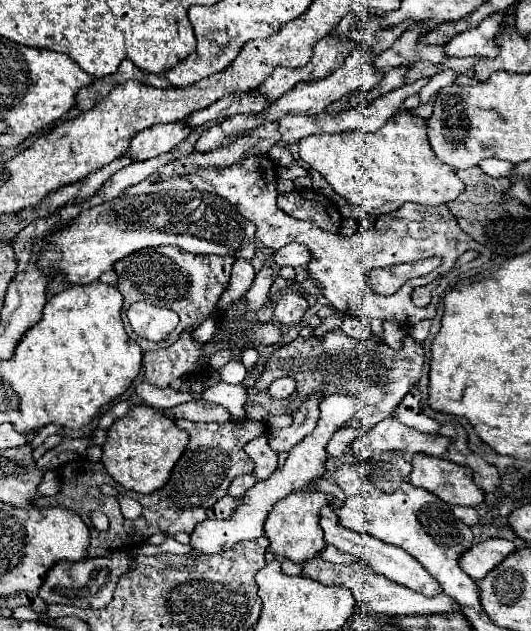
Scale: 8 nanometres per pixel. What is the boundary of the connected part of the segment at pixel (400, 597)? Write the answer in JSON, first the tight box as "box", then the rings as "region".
{"box":[306,557,462,615],"region":[[[320,557],[306,561],[306,577],[318,579],[326,585],[342,585],[348,587],[354,595],[354,601],[360,609],[376,615],[444,615],[444,613],[460,613],[462,607],[456,599],[448,597],[446,593],[440,593],[436,597],[424,597],[408,587],[402,587],[400,583],[394,583],[386,579],[384,575],[376,573],[366,561],[354,561],[350,565],[334,565],[326,563]]]}

